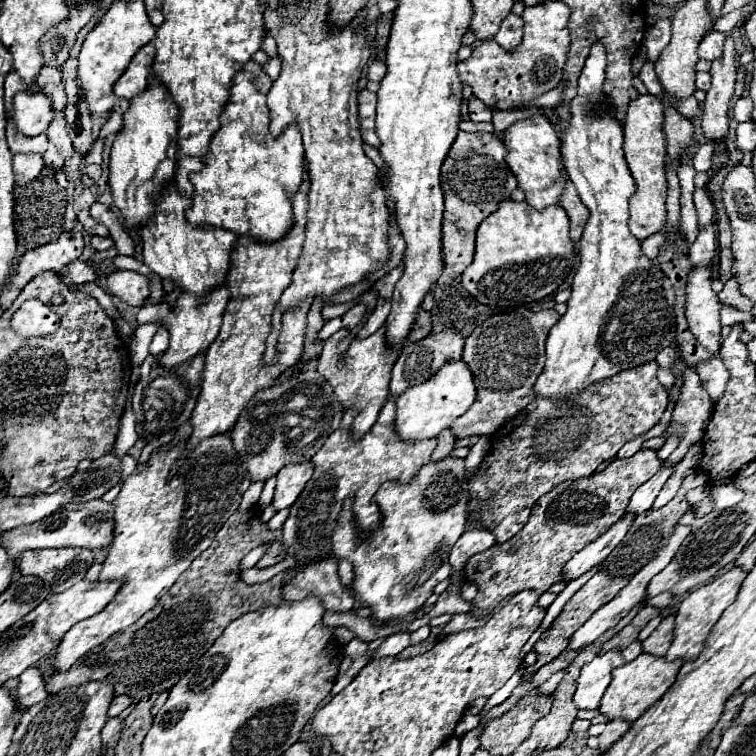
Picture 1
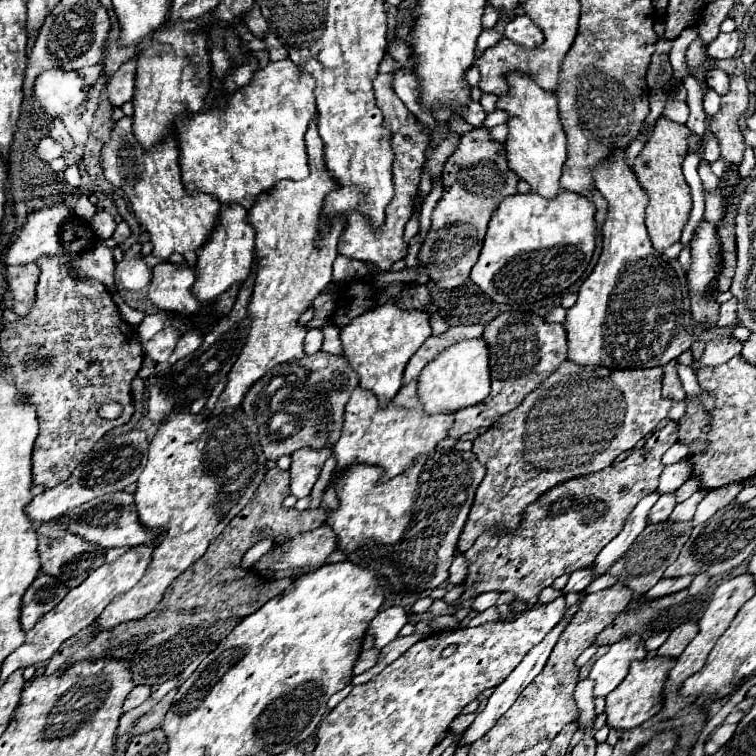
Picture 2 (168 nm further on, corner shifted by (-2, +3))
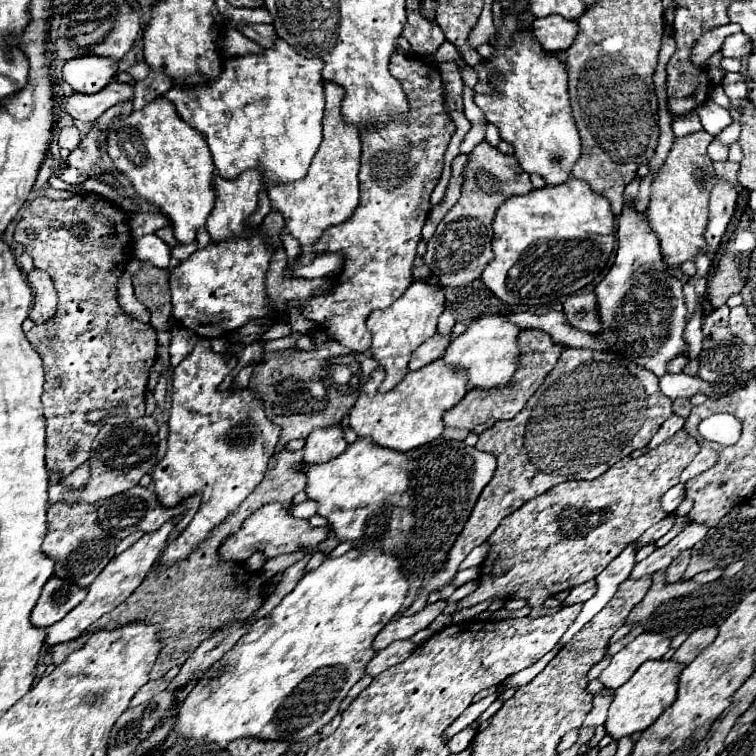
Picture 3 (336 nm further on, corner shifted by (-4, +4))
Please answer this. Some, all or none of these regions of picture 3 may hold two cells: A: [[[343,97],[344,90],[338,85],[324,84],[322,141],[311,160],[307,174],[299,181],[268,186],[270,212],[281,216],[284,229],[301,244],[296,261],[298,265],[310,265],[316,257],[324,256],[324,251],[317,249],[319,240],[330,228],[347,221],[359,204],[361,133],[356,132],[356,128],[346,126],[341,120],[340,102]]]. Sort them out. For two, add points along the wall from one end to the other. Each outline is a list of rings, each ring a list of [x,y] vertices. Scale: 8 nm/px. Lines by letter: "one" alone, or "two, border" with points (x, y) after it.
A: one

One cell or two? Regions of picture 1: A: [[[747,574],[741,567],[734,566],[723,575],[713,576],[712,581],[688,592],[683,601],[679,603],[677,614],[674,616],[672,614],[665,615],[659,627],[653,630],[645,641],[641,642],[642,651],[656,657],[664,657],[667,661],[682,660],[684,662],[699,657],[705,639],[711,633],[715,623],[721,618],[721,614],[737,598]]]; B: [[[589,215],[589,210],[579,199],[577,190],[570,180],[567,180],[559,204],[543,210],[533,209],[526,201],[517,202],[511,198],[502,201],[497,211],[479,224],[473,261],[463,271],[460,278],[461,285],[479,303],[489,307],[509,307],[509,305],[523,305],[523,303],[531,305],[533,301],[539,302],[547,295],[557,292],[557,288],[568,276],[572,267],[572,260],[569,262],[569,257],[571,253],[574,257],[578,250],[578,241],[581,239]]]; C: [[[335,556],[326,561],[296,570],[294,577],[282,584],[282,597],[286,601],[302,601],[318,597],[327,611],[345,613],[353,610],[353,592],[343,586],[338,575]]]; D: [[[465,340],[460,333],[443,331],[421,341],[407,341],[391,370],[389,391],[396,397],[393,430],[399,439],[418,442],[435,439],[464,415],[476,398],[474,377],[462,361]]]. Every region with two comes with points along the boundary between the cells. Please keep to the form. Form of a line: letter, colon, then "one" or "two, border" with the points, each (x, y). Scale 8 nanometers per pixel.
A: two, border (674, 616), (672, 637), (664, 656)
B: two, border (557, 204), (568, 216), (569, 238), (575, 252)
C: one
D: two, border (461, 360), (448, 361), (428, 379), (410, 386), (396, 398)

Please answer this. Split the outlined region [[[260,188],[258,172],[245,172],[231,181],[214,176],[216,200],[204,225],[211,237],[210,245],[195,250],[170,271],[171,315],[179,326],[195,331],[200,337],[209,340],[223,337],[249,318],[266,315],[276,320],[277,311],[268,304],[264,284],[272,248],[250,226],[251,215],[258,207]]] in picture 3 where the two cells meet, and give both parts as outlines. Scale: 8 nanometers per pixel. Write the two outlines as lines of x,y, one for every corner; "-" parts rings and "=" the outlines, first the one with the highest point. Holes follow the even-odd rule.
250,171
242,173
235,180
224,180
214,176
214,209
207,219
206,231
211,237
210,244
229,243
230,240
249,239
255,232
250,226
250,218
258,207
258,192
261,188
260,174
=
256,231
249,239
210,244
195,250
169,274
171,315
175,322
210,340
234,331
249,318
266,315
275,321
277,311
268,304
264,284
271,257
271,246

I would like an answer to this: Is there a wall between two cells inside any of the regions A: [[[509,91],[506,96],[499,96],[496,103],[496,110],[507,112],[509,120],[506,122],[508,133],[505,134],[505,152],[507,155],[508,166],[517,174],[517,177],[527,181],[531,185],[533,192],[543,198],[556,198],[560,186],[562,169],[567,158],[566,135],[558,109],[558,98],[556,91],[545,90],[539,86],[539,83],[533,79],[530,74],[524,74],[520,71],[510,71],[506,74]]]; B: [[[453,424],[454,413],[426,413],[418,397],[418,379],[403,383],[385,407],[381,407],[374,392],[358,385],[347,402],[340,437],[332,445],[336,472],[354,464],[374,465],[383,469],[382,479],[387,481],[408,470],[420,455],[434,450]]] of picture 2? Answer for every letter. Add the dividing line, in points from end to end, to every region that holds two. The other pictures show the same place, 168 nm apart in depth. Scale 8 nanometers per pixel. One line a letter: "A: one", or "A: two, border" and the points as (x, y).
A: one
B: one

